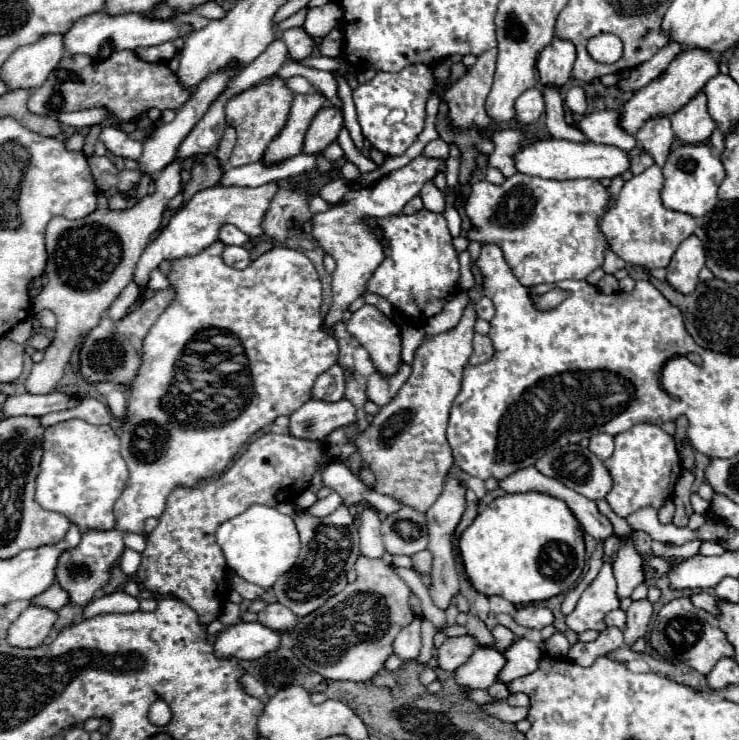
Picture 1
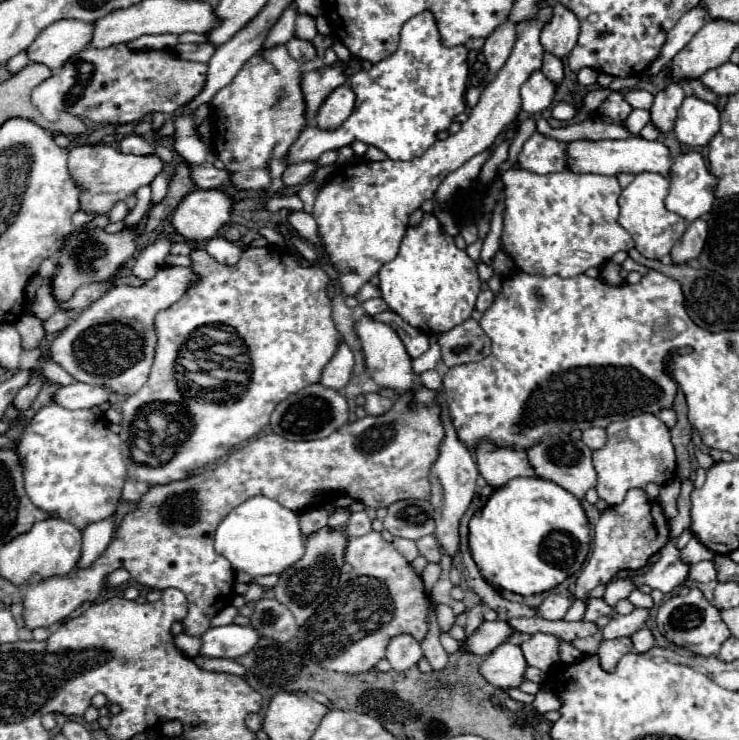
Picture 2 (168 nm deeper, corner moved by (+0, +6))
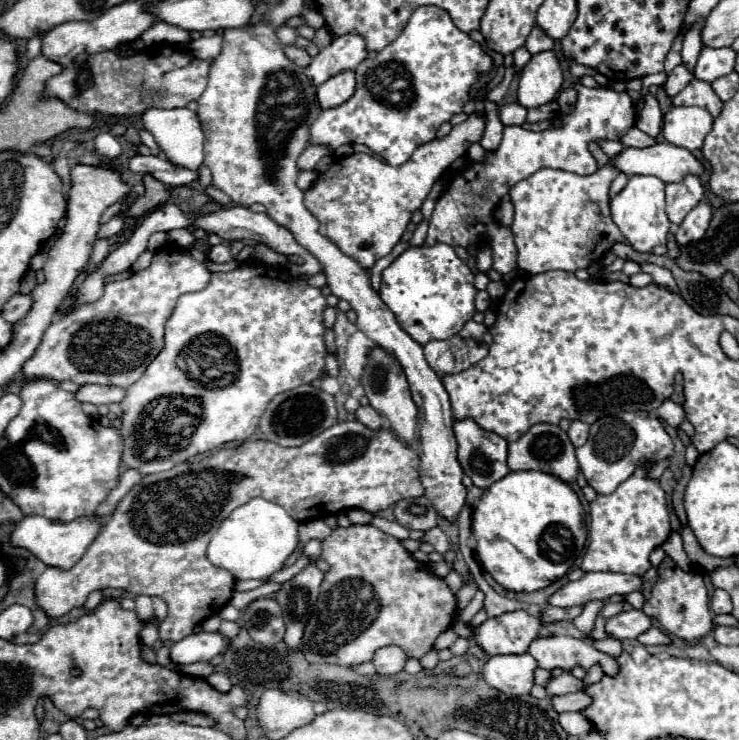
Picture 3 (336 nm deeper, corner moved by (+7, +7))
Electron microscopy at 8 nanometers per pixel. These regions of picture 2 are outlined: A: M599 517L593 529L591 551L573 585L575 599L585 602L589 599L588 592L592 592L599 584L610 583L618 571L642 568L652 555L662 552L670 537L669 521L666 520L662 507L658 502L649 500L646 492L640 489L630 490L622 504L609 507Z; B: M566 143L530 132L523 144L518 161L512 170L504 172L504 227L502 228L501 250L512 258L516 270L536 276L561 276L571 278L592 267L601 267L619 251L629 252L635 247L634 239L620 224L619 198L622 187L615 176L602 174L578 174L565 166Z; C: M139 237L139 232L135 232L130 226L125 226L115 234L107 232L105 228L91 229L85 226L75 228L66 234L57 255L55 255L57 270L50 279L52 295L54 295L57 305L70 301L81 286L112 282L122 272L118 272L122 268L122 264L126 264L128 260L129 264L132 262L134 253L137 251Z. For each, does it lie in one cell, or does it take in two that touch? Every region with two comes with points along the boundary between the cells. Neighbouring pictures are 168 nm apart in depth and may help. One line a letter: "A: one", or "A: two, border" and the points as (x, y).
A: one
B: two, border (514, 168), (523, 168), (540, 174), (566, 169)
C: one

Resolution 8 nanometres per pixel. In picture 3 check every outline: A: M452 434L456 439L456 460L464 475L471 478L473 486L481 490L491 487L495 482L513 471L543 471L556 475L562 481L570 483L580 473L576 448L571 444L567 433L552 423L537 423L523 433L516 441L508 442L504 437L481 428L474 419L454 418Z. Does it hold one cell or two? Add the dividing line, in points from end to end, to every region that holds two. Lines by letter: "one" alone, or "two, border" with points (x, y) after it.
A: two, border (508, 442), (506, 467), (510, 471)

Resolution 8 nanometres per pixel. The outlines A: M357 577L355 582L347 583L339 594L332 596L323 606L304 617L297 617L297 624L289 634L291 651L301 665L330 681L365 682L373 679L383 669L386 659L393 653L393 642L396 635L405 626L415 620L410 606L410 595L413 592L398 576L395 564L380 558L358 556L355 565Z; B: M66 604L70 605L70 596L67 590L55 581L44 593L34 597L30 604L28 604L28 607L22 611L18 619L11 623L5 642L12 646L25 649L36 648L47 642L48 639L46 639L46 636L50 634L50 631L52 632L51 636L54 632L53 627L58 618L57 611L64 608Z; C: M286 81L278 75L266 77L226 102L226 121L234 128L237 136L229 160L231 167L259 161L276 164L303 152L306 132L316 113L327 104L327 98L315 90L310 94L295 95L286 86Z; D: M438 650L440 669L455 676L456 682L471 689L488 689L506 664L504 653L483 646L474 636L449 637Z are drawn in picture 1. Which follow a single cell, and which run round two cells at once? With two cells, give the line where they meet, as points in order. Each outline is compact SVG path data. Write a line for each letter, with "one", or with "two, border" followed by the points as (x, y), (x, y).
A: one
B: two, border (30, 602), (43, 606), (56, 611)
C: two, border (295, 95), (285, 124), (269, 142), (262, 156), (263, 160)
D: two, border (481, 647), (478, 647), (452, 673)

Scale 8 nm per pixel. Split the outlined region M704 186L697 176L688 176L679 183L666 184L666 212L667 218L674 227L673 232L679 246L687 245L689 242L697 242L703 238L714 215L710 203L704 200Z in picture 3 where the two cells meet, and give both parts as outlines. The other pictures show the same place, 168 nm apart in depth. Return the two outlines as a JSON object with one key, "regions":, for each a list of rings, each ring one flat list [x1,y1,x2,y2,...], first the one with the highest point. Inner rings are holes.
{"regions":[[[688,176,679,183,666,184,666,212,673,227,679,226,691,209,705,197,704,186,697,176]],[[701,200,694,209,691,209,679,226,674,227,673,232,679,246,689,242,697,242,703,238,714,215,710,203]]]}

